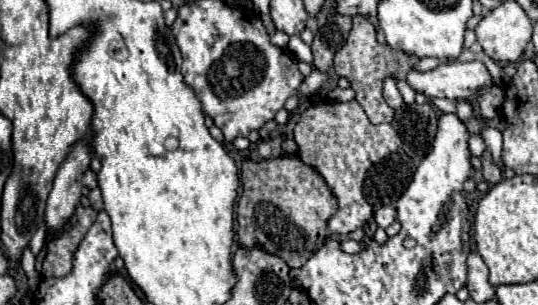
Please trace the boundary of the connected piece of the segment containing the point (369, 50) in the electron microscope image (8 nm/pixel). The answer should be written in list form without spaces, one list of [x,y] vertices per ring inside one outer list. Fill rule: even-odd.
[[[354,16],[354,26],[350,30],[346,44],[334,54],[334,70],[338,76],[344,76],[350,80],[350,86],[356,90],[356,102],[364,108],[370,122],[382,124],[382,122],[392,122],[392,118],[394,118],[394,110],[386,104],[386,100],[382,96],[384,78],[394,74],[398,80],[404,80],[406,72],[419,61],[419,58],[406,56],[406,52],[398,52],[398,50],[390,48],[388,44],[384,44],[384,46],[378,44],[372,22],[366,16]]]

